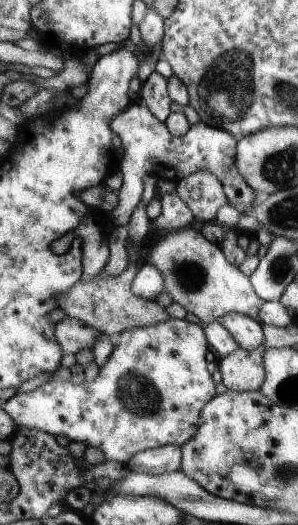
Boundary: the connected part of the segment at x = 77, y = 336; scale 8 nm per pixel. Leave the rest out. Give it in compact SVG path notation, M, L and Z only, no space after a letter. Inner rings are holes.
M69 316L59 323L57 335L66 354L79 355L82 351L94 349L100 342L102 331L82 319Z

